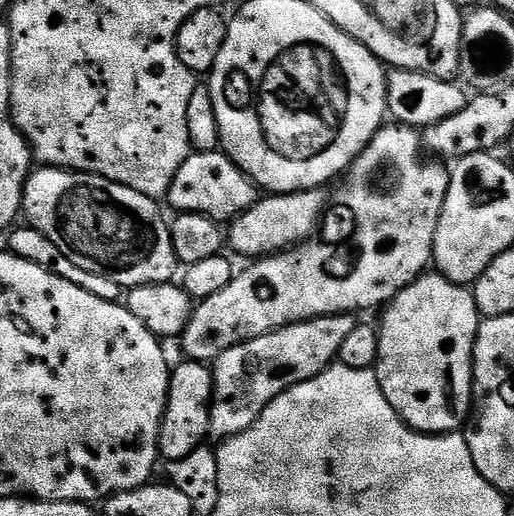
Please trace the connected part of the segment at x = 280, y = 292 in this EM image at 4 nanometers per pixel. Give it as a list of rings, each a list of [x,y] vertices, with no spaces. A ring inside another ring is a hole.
[[[382,125],[377,128],[377,132],[372,135],[369,142],[366,143],[362,151],[357,152],[357,156],[352,159],[347,170],[344,172],[343,180],[345,184],[338,189],[333,195],[333,204],[324,208],[323,214],[319,220],[319,233],[309,235],[307,239],[290,246],[288,249],[281,250],[269,255],[263,255],[254,258],[245,268],[238,270],[234,274],[233,279],[223,289],[219,289],[219,293],[211,293],[211,297],[200,300],[194,306],[193,315],[186,324],[185,330],[179,336],[181,347],[186,351],[188,358],[193,361],[211,361],[216,358],[220,351],[225,351],[228,347],[233,347],[236,343],[243,343],[255,336],[265,335],[268,331],[273,331],[277,327],[285,327],[288,323],[297,323],[303,319],[314,319],[319,315],[334,315],[346,313],[345,311],[369,311],[372,307],[380,308],[382,305],[388,304],[389,300],[394,299],[410,281],[422,274],[426,270],[425,266],[430,266],[433,258],[433,238],[435,237],[435,229],[437,222],[441,216],[443,209],[443,201],[447,197],[447,189],[449,188],[449,171],[441,168],[440,162],[428,163],[427,160],[421,159],[421,151],[423,152],[423,139],[414,128],[406,125]]]

